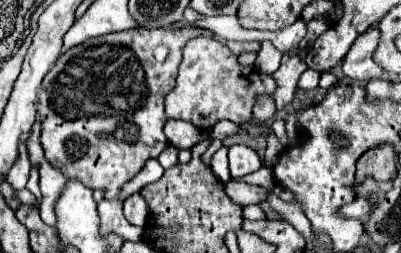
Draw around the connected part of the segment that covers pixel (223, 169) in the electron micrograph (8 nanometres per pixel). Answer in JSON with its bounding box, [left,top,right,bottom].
[211,145,231,183]

